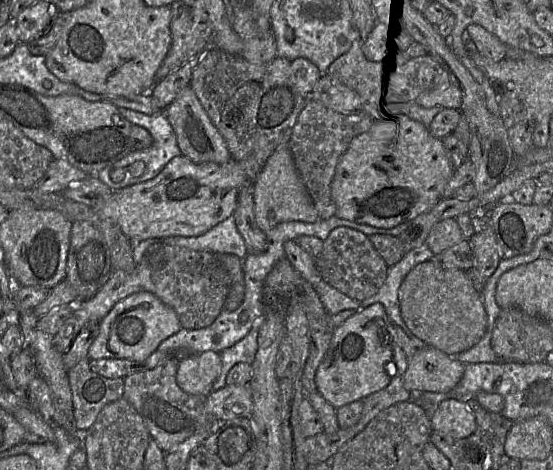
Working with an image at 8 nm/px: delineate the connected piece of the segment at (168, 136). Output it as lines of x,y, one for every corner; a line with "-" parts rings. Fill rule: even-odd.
125,107
118,108
120,113
132,124
141,126
147,129
153,137
153,144
146,149
143,150
133,150
124,158
120,159
119,161
115,162
113,165
108,166
98,172
98,178
106,185
108,185
113,190
121,190
126,187
136,185
138,183
147,182
148,180
153,179
156,177
163,168
167,165
167,163
173,159
174,157
178,157
182,155
182,152
177,143
176,134
167,119
164,111
159,111
155,114
148,115
145,113
141,113
139,111
134,111
131,109
127,109
-
136,161
142,161
146,164
146,170
143,175
139,177
124,177
120,182
114,182
111,179
111,172
114,169
129,169
129,167

